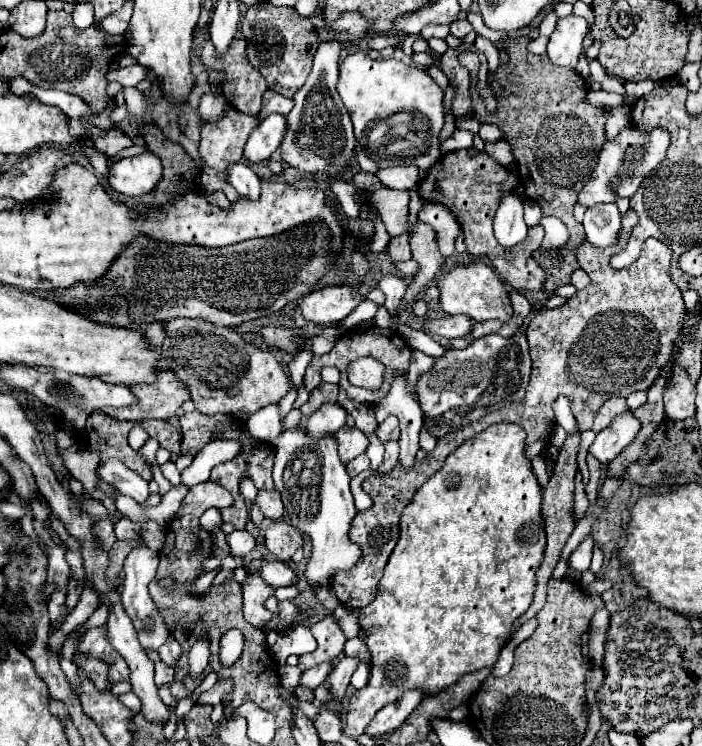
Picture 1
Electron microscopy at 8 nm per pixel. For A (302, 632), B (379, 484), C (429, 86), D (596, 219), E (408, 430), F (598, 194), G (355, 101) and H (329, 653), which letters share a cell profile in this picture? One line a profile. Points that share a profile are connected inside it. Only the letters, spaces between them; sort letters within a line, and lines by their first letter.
A
B
C G
D
E
F
H

